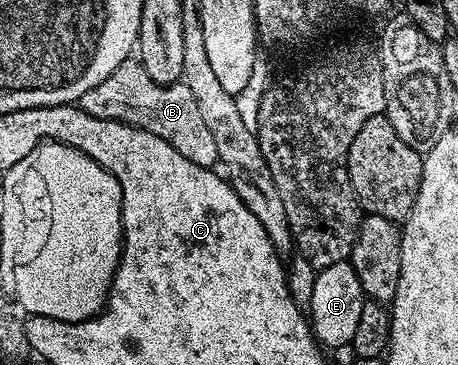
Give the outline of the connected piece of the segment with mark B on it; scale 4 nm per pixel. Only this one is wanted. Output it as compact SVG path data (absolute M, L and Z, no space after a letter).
M137 57L125 58L120 68L108 76L108 80L96 88L88 88L80 99L80 105L84 112L97 118L117 118L120 122L141 126L143 130L168 140L168 144L172 144L180 156L188 156L192 164L213 167L218 162L216 140L212 140L212 132L208 132L196 99L185 82L179 80L169 86L160 86L152 80L152 76L148 76Z

